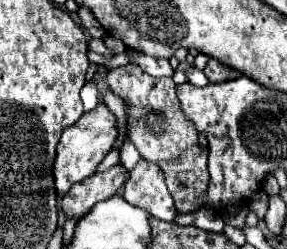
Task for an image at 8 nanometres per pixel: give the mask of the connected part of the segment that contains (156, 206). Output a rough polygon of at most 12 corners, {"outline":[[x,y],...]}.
{"outline":[[157,164],[129,172],[123,198],[159,220],[177,216]]}

